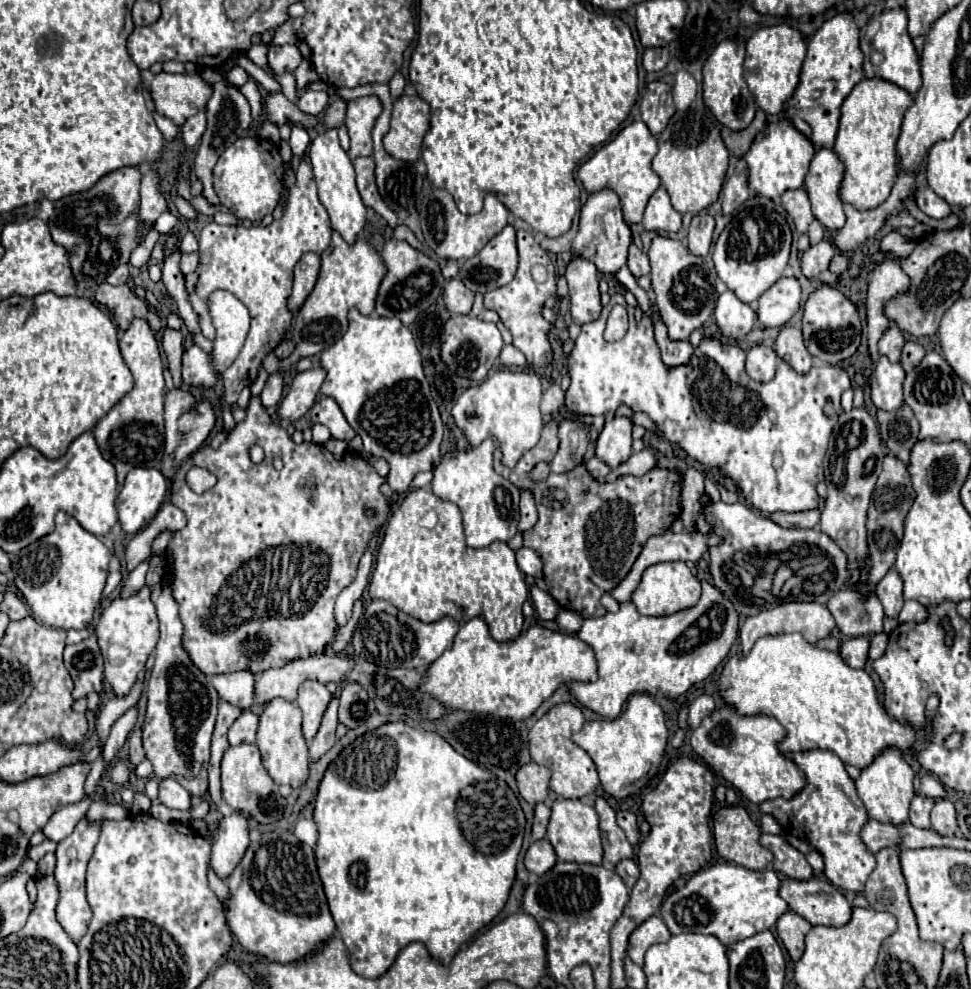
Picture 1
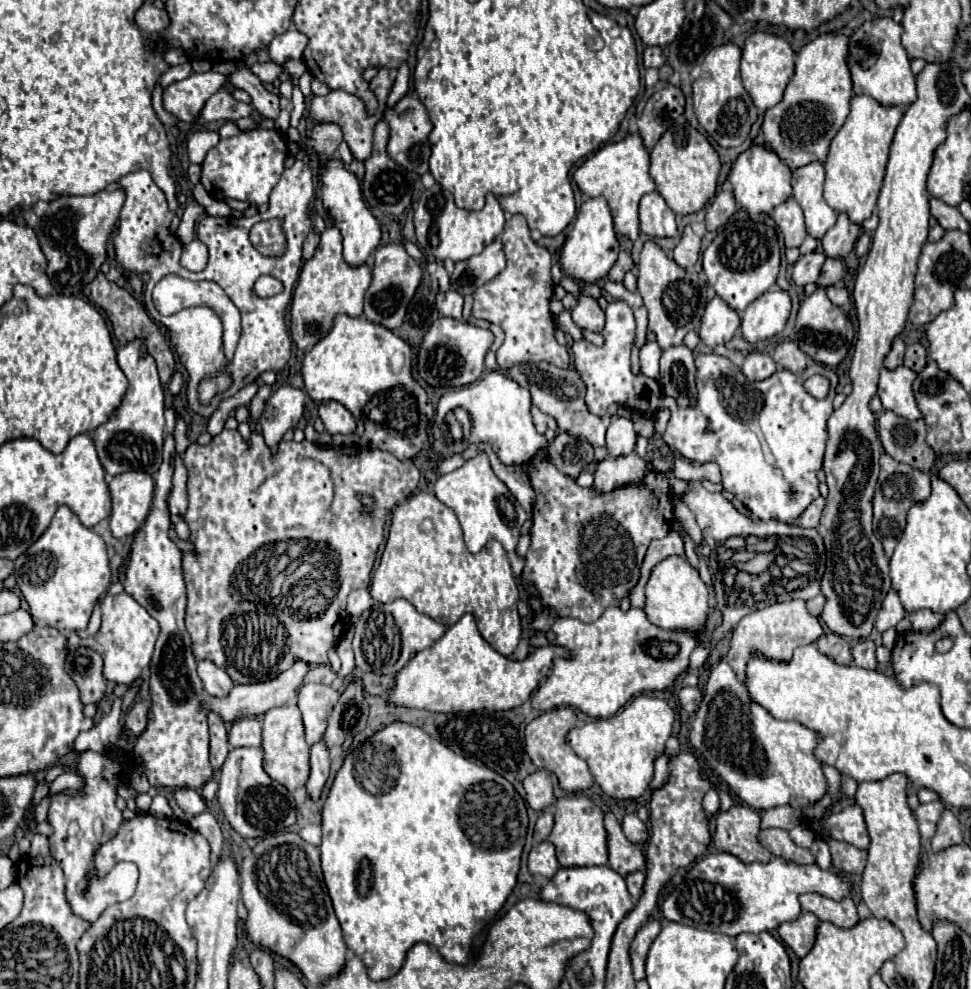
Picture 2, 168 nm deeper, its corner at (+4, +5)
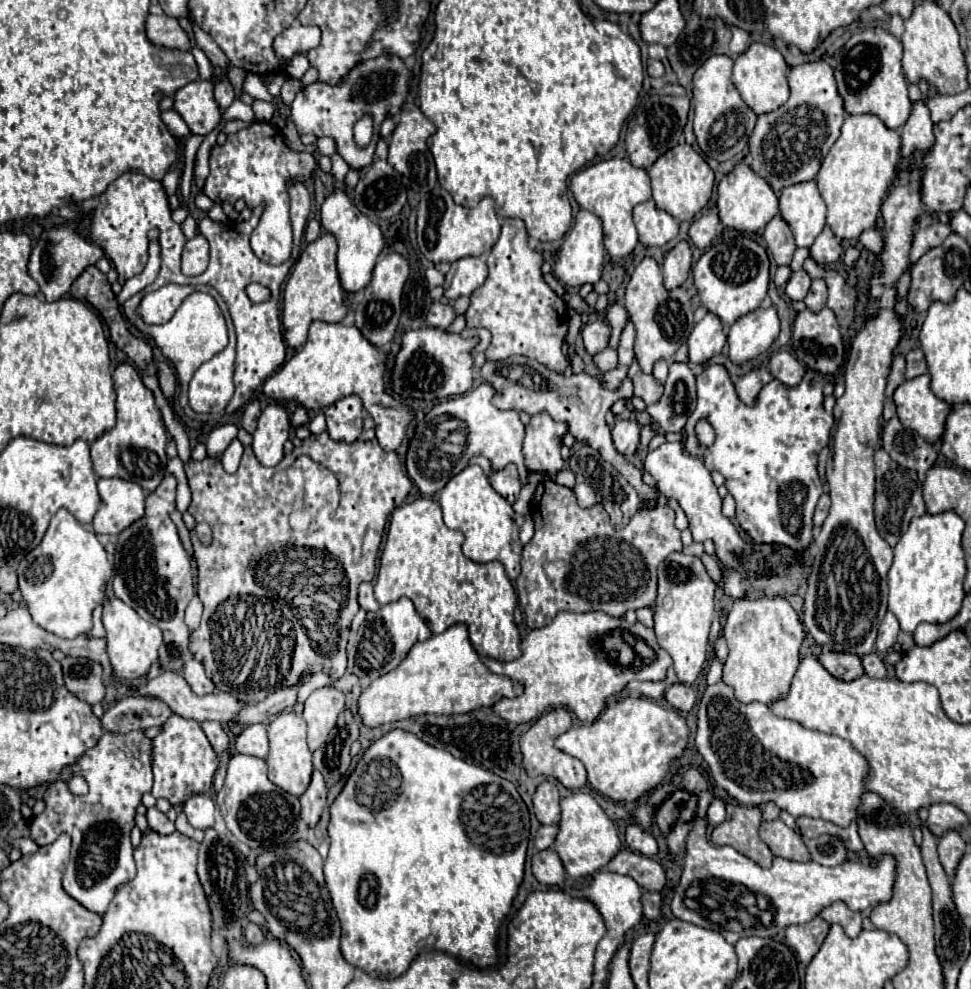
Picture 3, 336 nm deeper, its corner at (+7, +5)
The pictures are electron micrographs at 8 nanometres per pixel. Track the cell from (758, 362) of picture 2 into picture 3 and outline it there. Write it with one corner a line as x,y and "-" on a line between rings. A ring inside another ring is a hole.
753,369
751,373
743,375
735,389
737,389
737,395
739,399
745,403
745,405
755,405
755,399
757,399
757,393
771,381
771,373
767,369

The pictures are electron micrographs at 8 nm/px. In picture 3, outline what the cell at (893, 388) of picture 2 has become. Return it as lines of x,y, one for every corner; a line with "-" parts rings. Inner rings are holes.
919,375
897,387
893,401
901,423
925,437
929,443
939,445
945,433
945,421
953,405
937,399
931,391
931,377

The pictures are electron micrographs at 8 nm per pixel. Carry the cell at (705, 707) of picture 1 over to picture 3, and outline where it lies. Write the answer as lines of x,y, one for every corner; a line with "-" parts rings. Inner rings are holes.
673,683
671,687
667,687
663,691
663,699
679,709
679,711
691,711
693,705
697,703
697,693
693,691
691,685
685,685
685,683

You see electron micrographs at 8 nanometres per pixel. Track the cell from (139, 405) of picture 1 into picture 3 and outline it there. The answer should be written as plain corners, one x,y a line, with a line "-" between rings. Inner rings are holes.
121,363
113,371
113,383
117,395
117,425
91,445
95,473
99,477
121,477
125,481
137,481
137,485
141,485
145,493
151,493
163,481
169,461
165,453
167,431
163,425
163,417
155,407
153,393
143,385
139,373
131,365

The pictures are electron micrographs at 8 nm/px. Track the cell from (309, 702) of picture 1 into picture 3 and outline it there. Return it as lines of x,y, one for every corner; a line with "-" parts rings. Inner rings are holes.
321,687
309,695
303,709
303,719
309,727
309,749
317,751
325,745
329,729
337,725
337,717
345,707
345,695
333,687

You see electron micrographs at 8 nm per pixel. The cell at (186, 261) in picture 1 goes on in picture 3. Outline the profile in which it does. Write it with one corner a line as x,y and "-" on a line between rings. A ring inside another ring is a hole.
197,233
193,239
185,243
183,249
183,273
185,275
201,275
209,265
209,243
207,239

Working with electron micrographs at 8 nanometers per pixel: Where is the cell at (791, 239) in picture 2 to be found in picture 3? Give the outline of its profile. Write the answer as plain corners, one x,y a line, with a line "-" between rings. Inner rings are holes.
779,215
767,223
767,227
763,231
763,239
767,241
767,247
769,247
777,265
789,265
791,263
791,257
797,249
795,239
793,239
789,225

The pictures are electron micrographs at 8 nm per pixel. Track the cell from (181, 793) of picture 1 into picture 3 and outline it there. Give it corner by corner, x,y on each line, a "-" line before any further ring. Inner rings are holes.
195,795
183,805
183,813
195,829
209,829
215,825
215,803
209,795

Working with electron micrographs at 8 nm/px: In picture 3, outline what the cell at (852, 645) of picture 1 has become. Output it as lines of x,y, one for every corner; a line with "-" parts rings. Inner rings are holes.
877,653
865,655
863,657
863,667
865,667
865,675
869,675
873,679
885,679
887,677
885,663
883,663
883,659

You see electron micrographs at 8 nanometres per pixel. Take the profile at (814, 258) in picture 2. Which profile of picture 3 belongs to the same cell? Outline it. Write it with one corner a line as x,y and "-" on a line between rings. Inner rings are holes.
801,269
797,273
791,275
789,283
785,285
785,295
791,299
791,301
803,301
807,291
809,291
809,285
811,285
811,277

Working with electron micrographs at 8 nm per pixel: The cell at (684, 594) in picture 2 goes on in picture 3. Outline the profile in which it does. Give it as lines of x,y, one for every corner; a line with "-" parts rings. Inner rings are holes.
671,553
659,565
659,593
655,605
655,635
659,645
671,655
677,679
693,683
703,671
707,659
707,637
711,621
715,619
715,583
705,571
699,557
685,553

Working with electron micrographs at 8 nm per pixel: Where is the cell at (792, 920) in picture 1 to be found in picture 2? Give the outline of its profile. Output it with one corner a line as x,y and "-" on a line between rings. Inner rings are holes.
802,913
796,921
788,921
788,923
780,925
778,935
798,957
804,957
814,945
818,923
820,921
816,915

